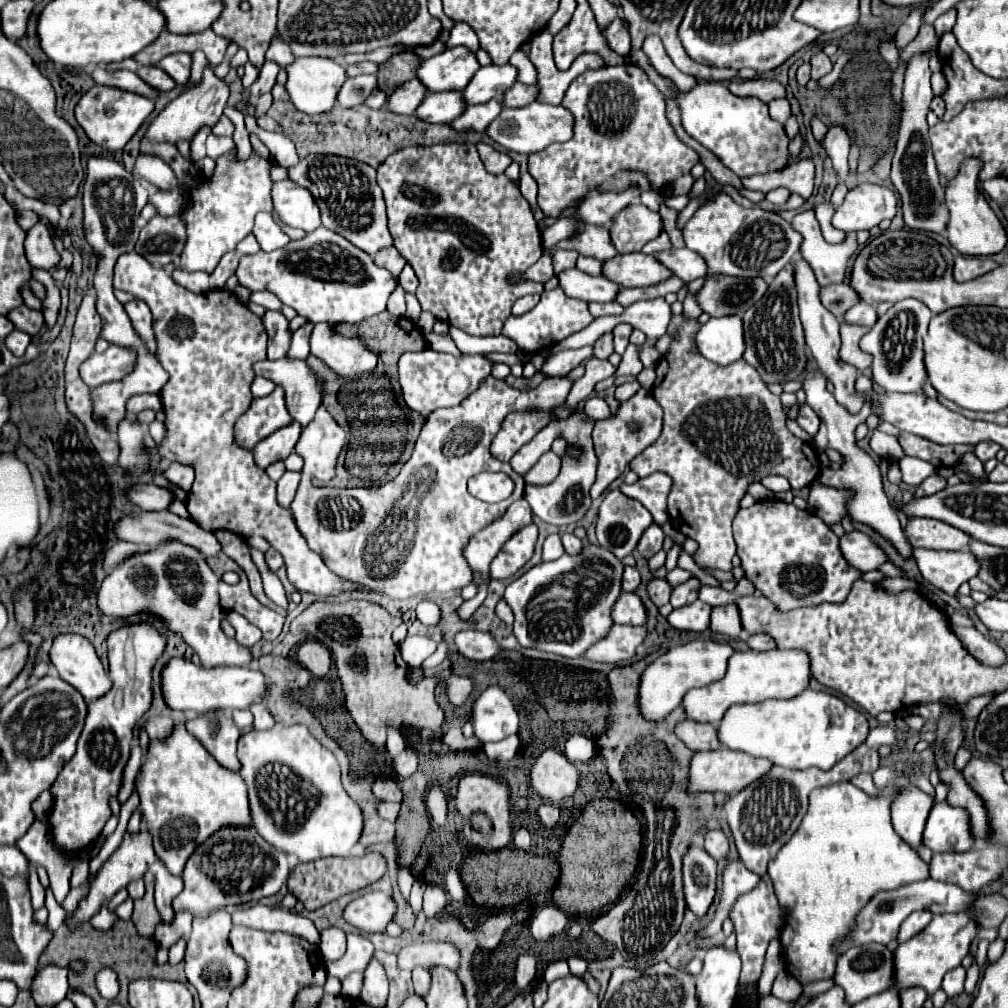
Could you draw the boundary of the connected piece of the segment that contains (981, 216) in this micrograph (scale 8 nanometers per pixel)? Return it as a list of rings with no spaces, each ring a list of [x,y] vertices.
[[[966,158],[956,176],[946,184],[946,206],[950,212],[950,220],[946,224],[946,236],[958,252],[968,256],[996,254],[1006,246],[1006,230],[978,188],[980,170],[982,162],[978,158]]]

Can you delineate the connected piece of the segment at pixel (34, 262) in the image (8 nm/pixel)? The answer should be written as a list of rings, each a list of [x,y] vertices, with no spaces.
[[[38,222],[36,226],[28,230],[26,240],[24,240],[24,250],[32,268],[54,270],[60,262],[60,252],[54,246],[52,232],[42,222]]]

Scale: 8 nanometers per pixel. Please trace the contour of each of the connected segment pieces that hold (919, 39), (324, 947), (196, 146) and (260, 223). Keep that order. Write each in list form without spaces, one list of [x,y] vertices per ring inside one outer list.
[[[926,6],[926,8],[922,8],[922,26],[920,26],[920,32],[918,32],[918,36],[914,38],[914,42],[910,42],[908,46],[906,46],[906,50],[904,50],[904,62],[908,62],[908,58],[912,58],[912,54],[916,54],[916,50],[930,50],[930,48],[934,48],[936,46],[936,40],[938,40],[938,36],[936,36],[936,32],[934,32],[934,26],[932,24],[926,24],[924,22],[924,14],[930,10],[930,6]]]
[[[326,928],[320,932],[320,952],[322,956],[344,956],[346,950],[346,934],[336,928]]]
[[[204,126],[204,128],[192,138],[192,142],[190,142],[190,154],[192,154],[192,160],[194,160],[194,162],[198,162],[200,158],[206,156],[206,146],[204,146],[204,142],[206,142],[208,134],[210,134],[210,128]]]
[[[258,212],[256,220],[254,220],[254,236],[260,244],[260,248],[264,252],[272,252],[278,248],[284,248],[290,238],[278,228],[278,224],[272,220],[272,216],[268,212]]]

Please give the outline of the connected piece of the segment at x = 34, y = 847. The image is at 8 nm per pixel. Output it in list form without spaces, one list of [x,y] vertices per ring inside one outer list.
[[[36,818],[30,830],[16,842],[16,846],[32,864],[44,866],[48,870],[52,894],[56,902],[62,904],[70,892],[72,860],[52,848],[52,836],[46,823],[48,821],[44,818]]]

